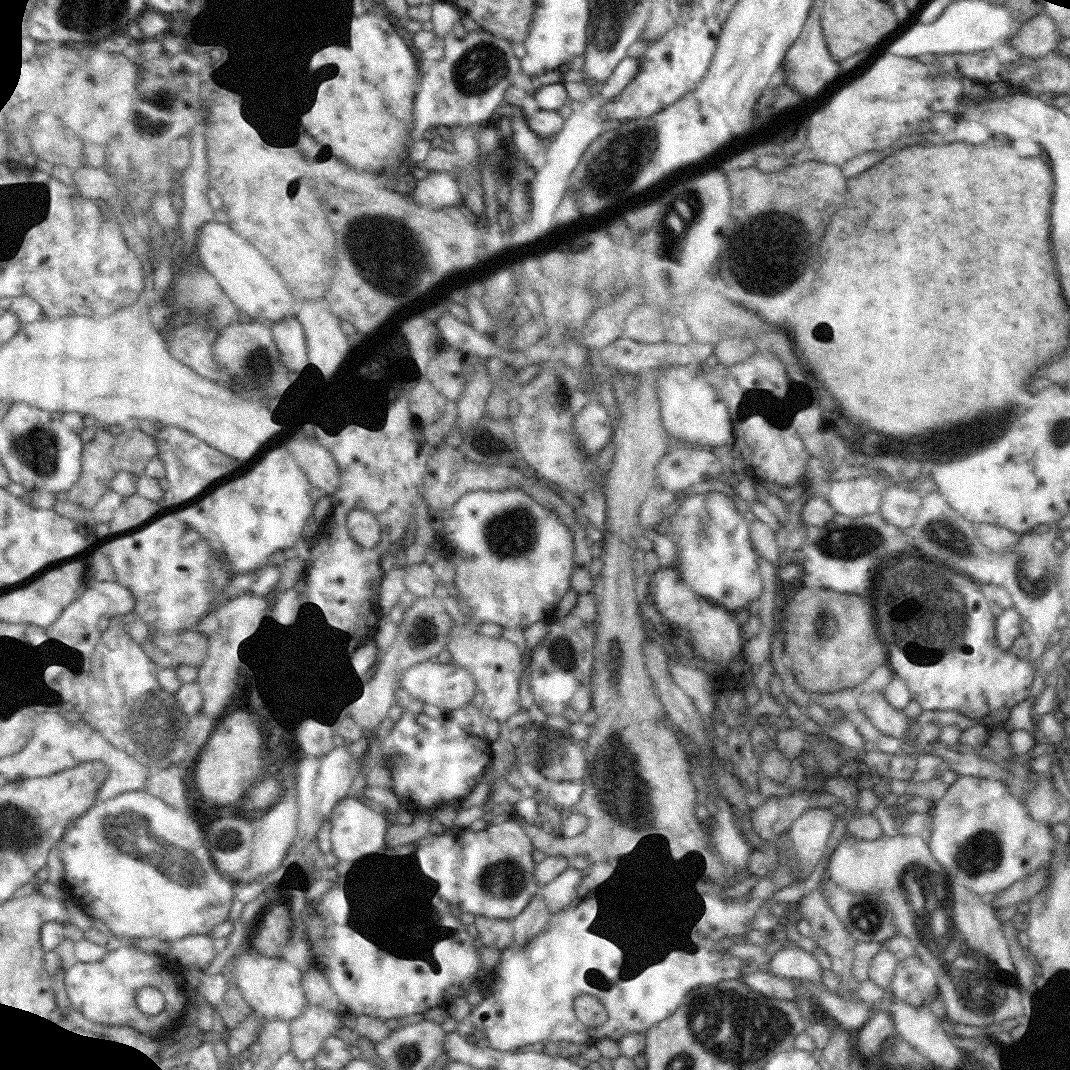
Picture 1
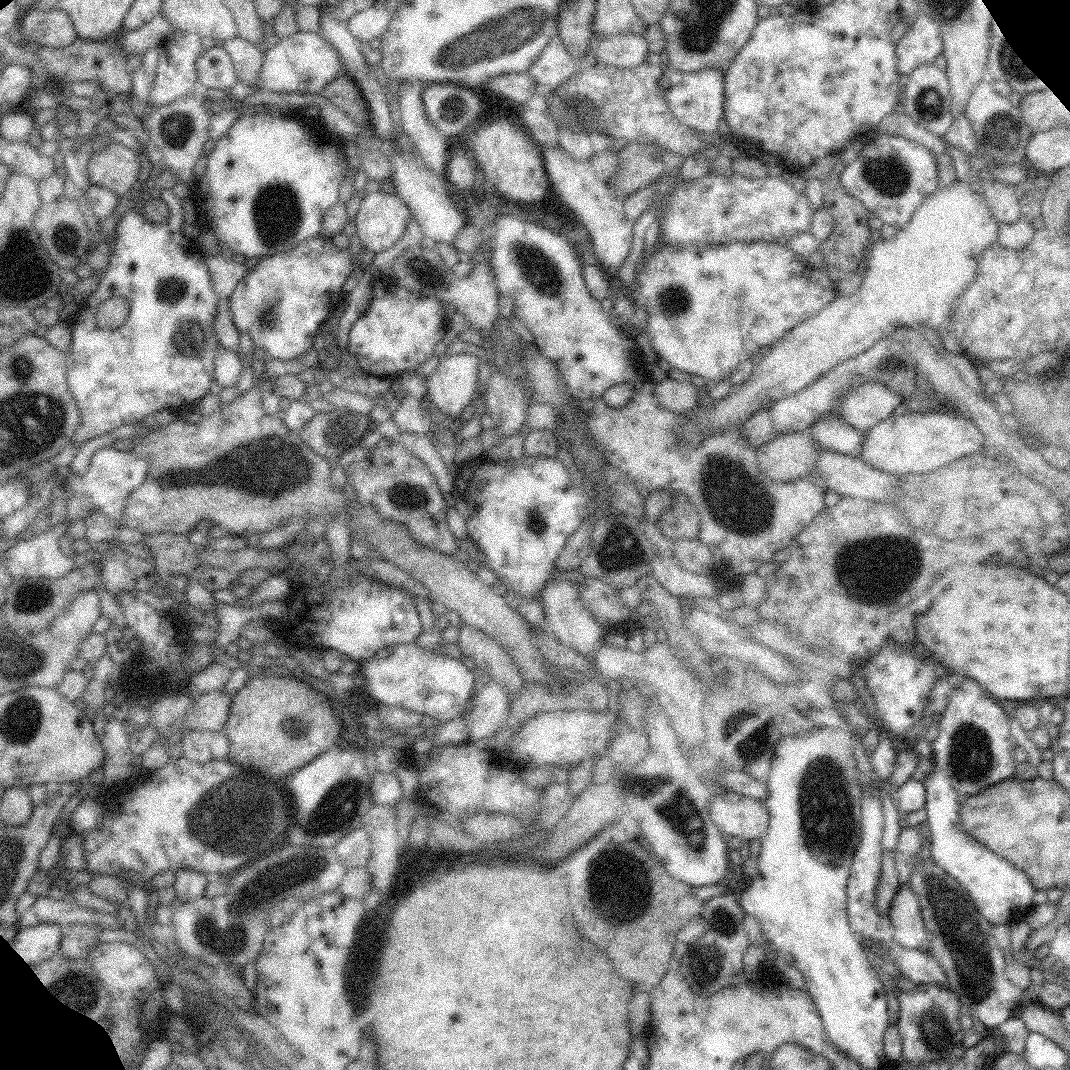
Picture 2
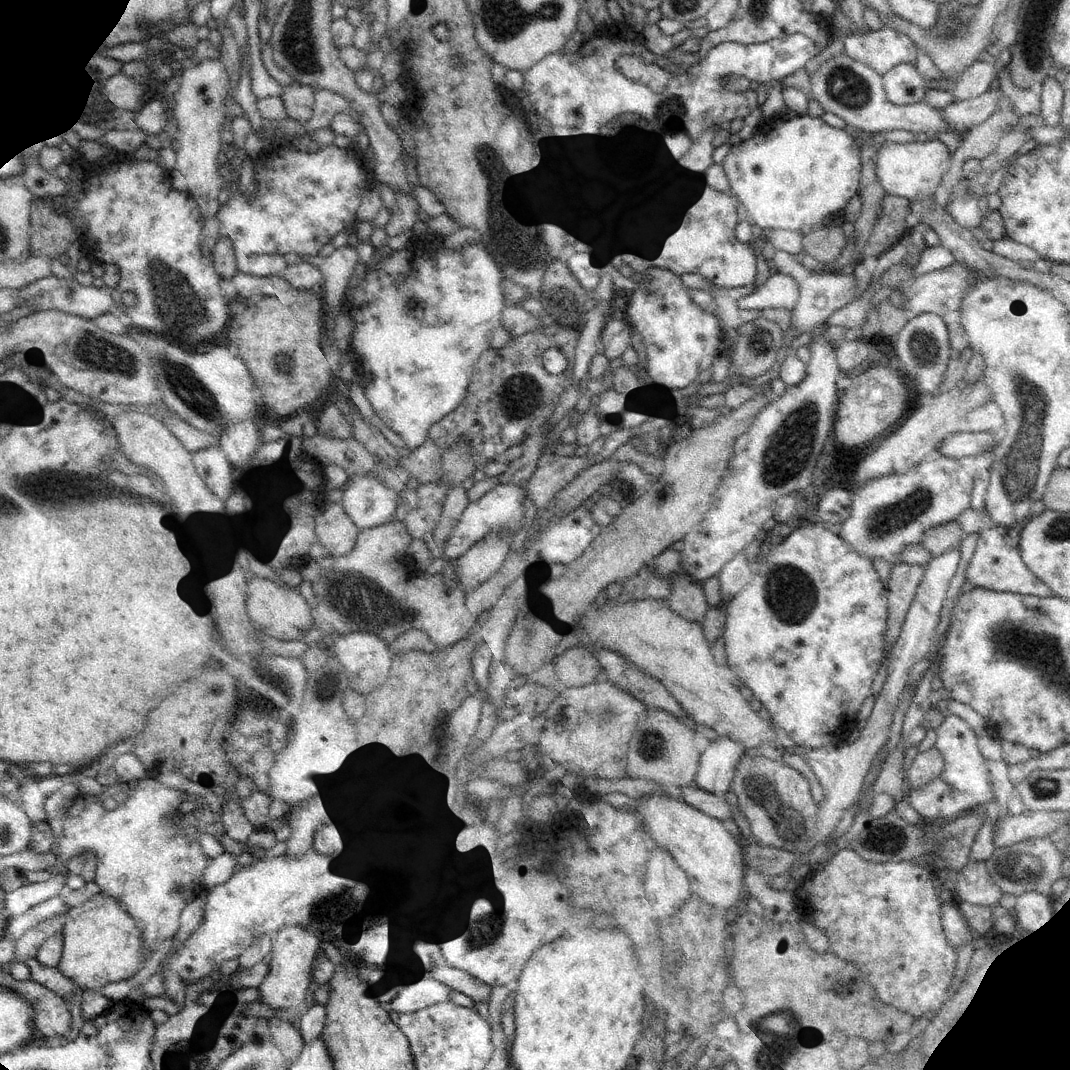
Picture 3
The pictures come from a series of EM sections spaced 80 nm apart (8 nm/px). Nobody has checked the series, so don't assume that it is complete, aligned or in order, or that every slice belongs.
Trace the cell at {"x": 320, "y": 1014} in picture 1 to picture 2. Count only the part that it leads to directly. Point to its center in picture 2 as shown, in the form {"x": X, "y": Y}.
{"x": 246, "y": 59}

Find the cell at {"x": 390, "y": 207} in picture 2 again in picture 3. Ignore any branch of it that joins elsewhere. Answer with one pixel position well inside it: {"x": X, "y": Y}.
{"x": 781, "y": 290}

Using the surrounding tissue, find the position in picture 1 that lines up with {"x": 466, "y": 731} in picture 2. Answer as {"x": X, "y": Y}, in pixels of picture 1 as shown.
{"x": 731, "y": 475}

